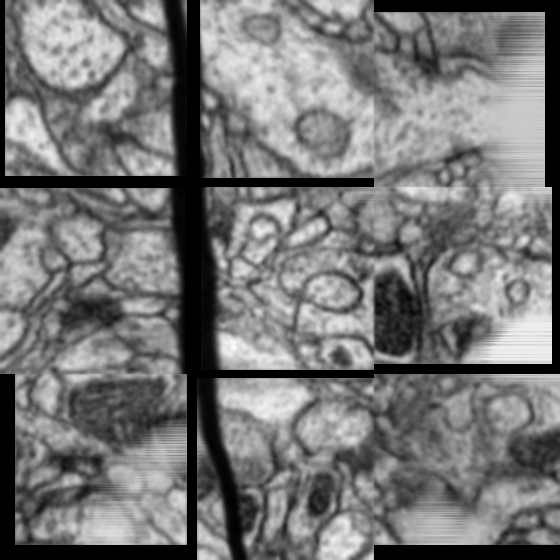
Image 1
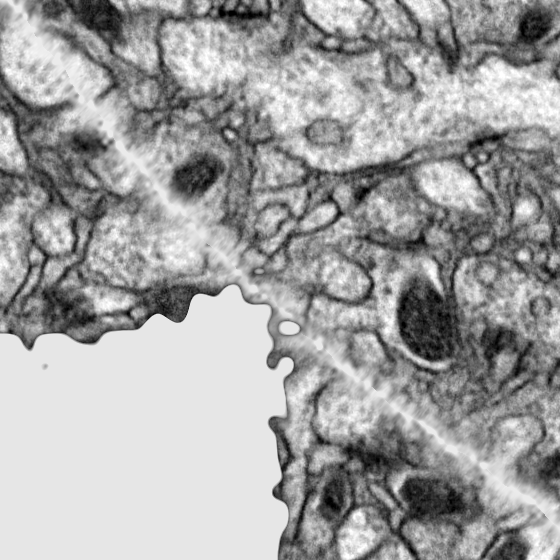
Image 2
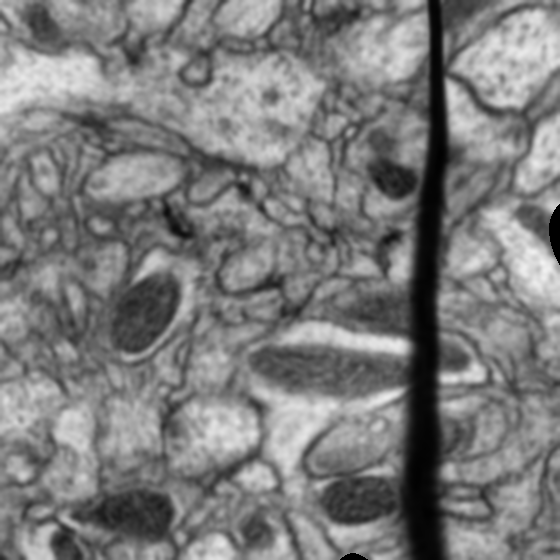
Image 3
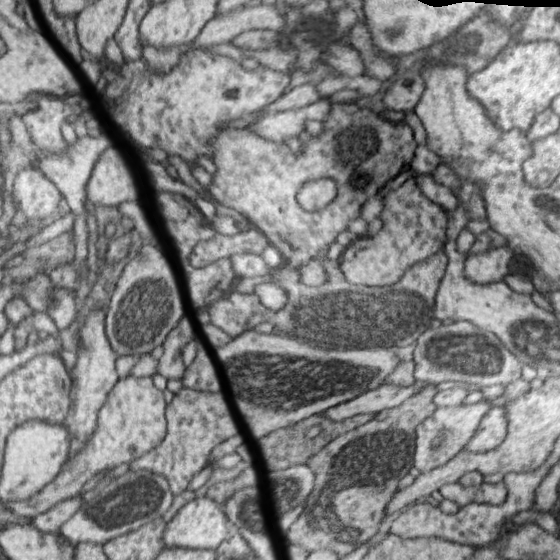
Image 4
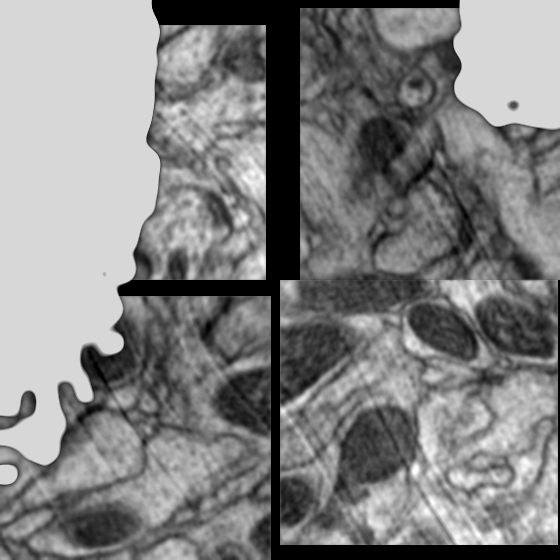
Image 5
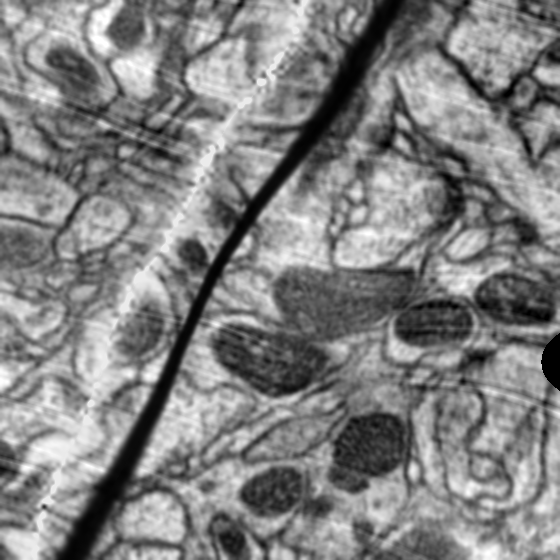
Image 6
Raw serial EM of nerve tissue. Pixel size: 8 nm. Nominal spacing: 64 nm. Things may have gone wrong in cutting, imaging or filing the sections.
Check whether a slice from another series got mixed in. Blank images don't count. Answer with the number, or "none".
none

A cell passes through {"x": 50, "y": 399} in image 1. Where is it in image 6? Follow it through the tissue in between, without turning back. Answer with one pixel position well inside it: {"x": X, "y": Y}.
{"x": 462, "y": 410}

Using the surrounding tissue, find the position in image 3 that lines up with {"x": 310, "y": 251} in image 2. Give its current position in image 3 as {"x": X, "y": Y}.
{"x": 286, "y": 243}

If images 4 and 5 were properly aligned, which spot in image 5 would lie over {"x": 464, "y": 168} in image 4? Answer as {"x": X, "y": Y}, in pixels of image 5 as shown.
{"x": 480, "y": 172}

